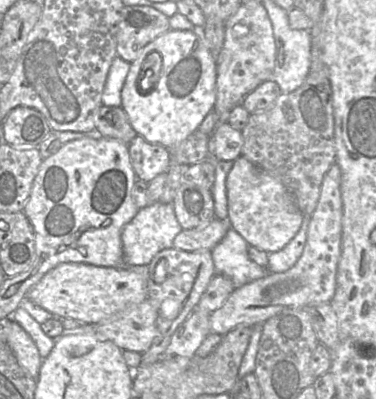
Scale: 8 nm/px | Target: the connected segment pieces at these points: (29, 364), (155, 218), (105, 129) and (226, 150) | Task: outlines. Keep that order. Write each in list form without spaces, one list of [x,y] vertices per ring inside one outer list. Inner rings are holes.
[[[13,321],[7,341],[18,363],[33,378],[37,379],[43,359],[30,335],[17,322]]]
[[[157,202],[139,209],[136,216],[121,232],[125,266],[148,266],[157,253],[173,247],[175,237],[182,230],[173,203]]]
[[[102,105],[96,120],[96,131],[102,136],[129,144],[137,136],[122,107]]]
[[[221,121],[210,136],[210,157],[214,161],[235,161],[242,155],[242,132]]]

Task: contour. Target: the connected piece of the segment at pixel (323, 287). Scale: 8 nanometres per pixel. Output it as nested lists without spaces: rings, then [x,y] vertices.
[[[334,162],[323,178],[320,197],[309,221],[303,253],[296,264],[285,272],[268,273],[236,288],[224,304],[210,314],[211,333],[223,336],[237,327],[261,326],[285,309],[301,309],[332,300],[342,251],[343,202],[340,186],[341,170]]]

